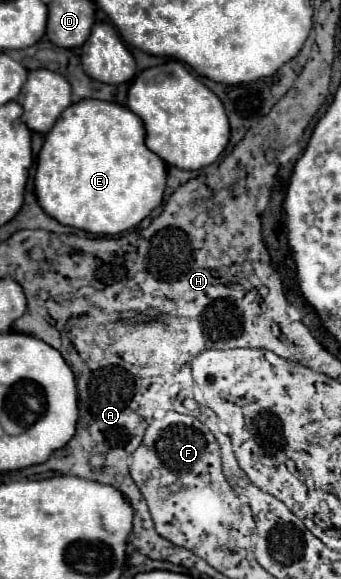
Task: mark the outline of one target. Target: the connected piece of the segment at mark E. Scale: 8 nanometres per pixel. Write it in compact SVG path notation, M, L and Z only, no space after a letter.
M81 100L71 104L47 134L37 156L35 194L47 216L63 226L85 230L97 236L125 232L147 218L161 202L165 190L165 162L147 150L143 142L143 122L127 110L127 106L103 100Z

